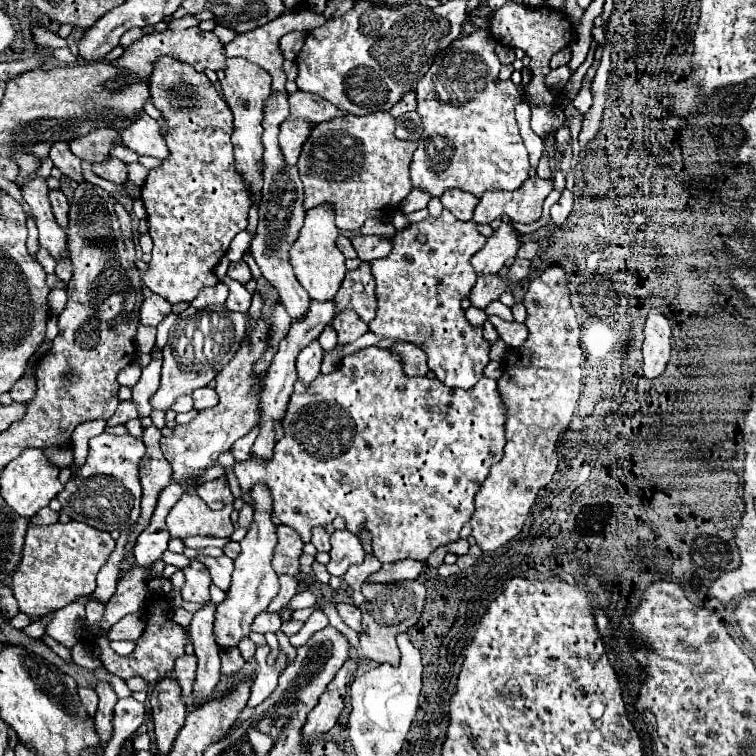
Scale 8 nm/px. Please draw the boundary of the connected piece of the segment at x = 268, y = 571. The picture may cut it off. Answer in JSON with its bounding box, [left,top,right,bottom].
[213,486,279,648]

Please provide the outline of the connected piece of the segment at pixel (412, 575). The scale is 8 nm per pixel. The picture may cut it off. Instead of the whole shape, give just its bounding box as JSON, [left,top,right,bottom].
[367,560,423,584]

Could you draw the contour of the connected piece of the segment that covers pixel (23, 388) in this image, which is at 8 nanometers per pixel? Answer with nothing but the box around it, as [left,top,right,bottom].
[9,339,52,402]

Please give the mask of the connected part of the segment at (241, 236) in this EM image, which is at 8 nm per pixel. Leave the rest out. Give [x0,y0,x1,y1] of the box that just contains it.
[226,230,253,262]

